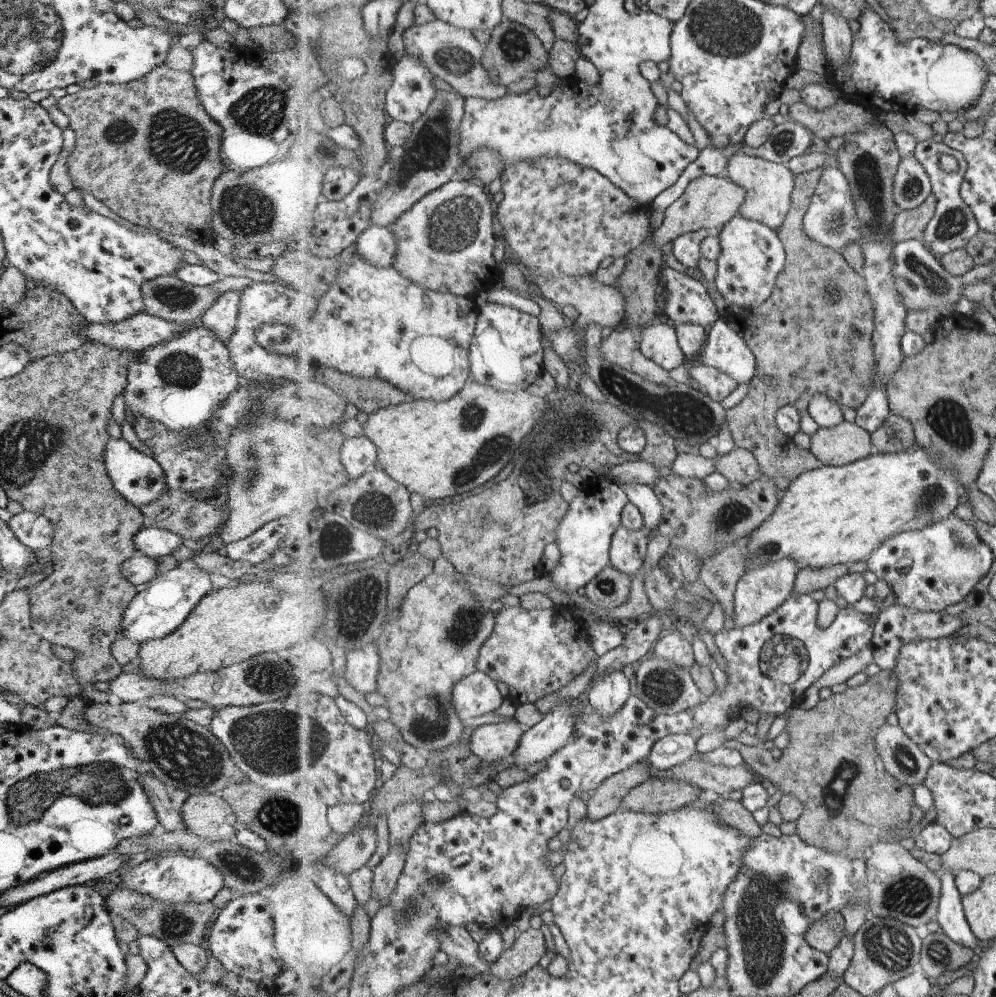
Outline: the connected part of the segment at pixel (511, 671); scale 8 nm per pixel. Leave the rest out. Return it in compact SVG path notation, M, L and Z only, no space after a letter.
M519 604L517 607L501 609L495 614L495 618L494 631L478 656L477 670L486 672L495 680L505 682L509 686L509 699L513 704L537 702L539 698L551 692L559 692L563 686L571 684L573 678L581 676L599 658L590 639L590 627L587 622L575 616L572 606L526 609Z

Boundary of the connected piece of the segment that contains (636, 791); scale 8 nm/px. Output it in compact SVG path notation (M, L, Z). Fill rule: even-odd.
M650 778L636 786L622 800L626 808L636 813L661 815L667 810L677 811L699 798L701 789L681 781Z

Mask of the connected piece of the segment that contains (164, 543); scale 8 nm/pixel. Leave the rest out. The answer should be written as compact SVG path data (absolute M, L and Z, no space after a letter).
M147 526L139 529L133 535L132 541L137 553L153 559L173 552L181 544L182 538L167 529Z

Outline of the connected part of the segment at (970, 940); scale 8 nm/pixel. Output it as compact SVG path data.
M943 870L942 899L938 910L936 922L951 940L967 948L979 951L979 939L967 920L962 892L957 888L956 875L951 871Z

